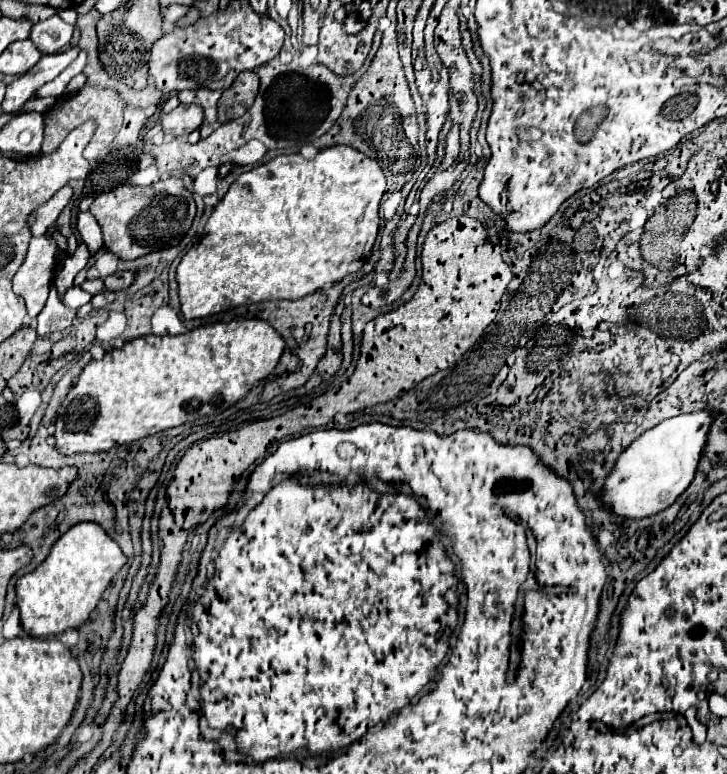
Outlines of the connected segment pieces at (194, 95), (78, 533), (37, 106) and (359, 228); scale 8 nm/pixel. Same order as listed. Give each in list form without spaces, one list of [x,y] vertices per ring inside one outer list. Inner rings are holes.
[[[181,91],[177,97],[181,103],[195,103],[199,107],[203,107],[205,111],[205,119],[209,125],[217,125],[217,101],[221,97],[223,91]]]
[[[97,523],[71,527],[35,571],[17,579],[17,605],[21,609],[23,631],[29,637],[51,637],[67,629],[79,629],[91,619],[103,593],[125,563],[127,557],[103,527]]]
[[[49,97],[49,99],[31,99],[31,101],[27,101],[27,105],[23,105],[23,109],[19,111],[19,113],[23,113],[23,111],[45,111],[47,107],[51,107],[51,103],[53,103],[55,99],[53,97]]]
[[[347,145],[323,149],[315,159],[305,159],[301,153],[277,155],[243,173],[213,209],[205,237],[183,255],[177,267],[183,317],[203,319],[259,301],[297,301],[357,273],[373,251],[379,233],[379,201],[385,191],[387,177],[379,163]]]

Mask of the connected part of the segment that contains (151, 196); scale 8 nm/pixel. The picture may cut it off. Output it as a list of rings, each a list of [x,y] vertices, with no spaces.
[[[167,177],[149,187],[123,185],[109,193],[101,193],[91,207],[91,213],[101,225],[107,249],[127,261],[177,245],[195,219],[195,201],[181,179]]]

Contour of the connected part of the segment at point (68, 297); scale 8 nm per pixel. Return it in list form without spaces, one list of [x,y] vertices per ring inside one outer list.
[[[71,287],[67,293],[65,293],[65,299],[63,303],[69,307],[69,309],[79,309],[83,305],[87,305],[91,301],[91,295],[83,293],[81,287]]]

